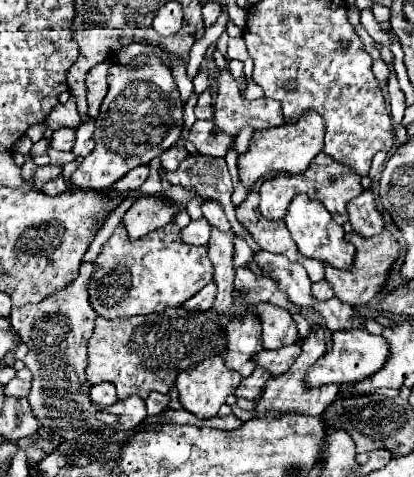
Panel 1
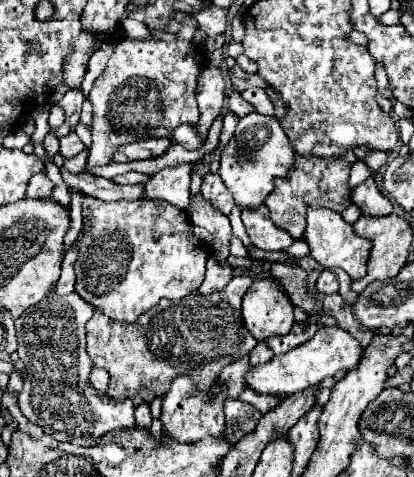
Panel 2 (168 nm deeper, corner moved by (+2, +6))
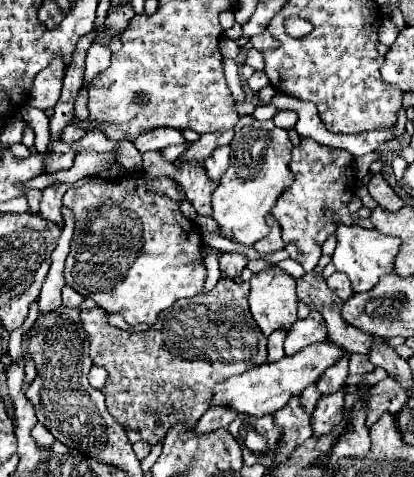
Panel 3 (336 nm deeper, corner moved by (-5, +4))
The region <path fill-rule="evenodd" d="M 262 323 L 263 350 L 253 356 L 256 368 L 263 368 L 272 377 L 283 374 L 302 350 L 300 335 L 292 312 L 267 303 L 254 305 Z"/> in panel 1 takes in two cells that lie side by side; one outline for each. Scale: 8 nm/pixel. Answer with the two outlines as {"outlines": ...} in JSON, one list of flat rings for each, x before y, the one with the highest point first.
{"outlines":[[[267,303,254,305,254,311,262,323,263,350,279,350,300,339,292,312]],[[300,340,279,350,261,350,254,354,256,368,263,368,272,377,283,374,298,358,302,350]]]}

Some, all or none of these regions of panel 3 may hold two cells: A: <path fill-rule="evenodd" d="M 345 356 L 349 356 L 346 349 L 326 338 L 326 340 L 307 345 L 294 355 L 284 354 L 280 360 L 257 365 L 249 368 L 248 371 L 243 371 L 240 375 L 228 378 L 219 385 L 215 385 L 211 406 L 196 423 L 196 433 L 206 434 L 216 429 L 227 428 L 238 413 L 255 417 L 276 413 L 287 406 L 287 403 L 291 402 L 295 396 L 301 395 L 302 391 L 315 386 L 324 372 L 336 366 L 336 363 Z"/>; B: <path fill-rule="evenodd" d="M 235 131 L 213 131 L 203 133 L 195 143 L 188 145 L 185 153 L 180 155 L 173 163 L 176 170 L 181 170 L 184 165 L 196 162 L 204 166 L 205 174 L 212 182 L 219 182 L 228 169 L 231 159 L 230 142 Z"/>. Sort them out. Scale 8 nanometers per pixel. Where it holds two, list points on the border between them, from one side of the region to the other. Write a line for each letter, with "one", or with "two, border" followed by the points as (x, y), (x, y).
A: two, border (211, 405), (227, 404), (237, 413)
B: two, border (228, 146), (222, 145), (216, 148), (204, 161), (204, 165)

